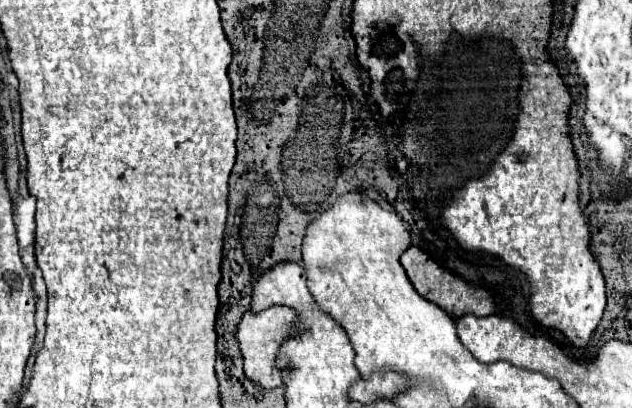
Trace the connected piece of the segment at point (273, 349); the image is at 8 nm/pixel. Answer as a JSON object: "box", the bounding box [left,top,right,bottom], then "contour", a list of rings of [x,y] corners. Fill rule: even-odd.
{"box":[237,305,299,389],"contour":[[[275,305],[261,313],[247,311],[243,315],[237,329],[237,339],[239,339],[243,359],[245,359],[245,375],[251,381],[259,383],[265,389],[281,387],[285,383],[285,375],[289,371],[277,367],[277,353],[279,353],[279,347],[283,345],[283,339],[287,339],[293,333],[293,327],[299,327],[299,315],[291,307],[285,307],[285,305]]]}

